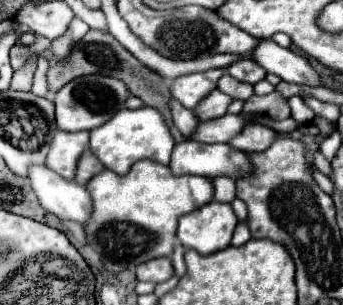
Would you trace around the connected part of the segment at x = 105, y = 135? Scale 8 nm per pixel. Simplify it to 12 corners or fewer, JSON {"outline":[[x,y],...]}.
{"outline":[[153,107],[121,109],[91,131],[91,151],[125,175],[169,165],[173,137]]}

